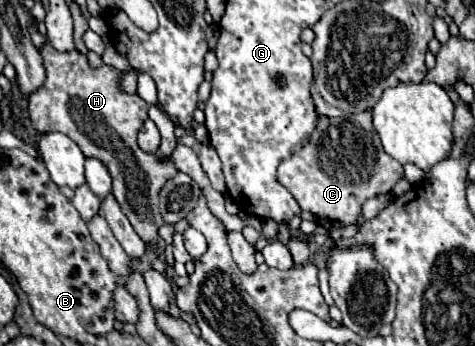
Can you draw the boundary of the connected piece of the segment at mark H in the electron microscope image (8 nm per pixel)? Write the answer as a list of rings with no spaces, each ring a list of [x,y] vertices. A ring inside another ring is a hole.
[[[50,44],[42,50],[46,82],[40,90],[28,98],[28,114],[32,126],[40,132],[62,132],[70,136],[84,156],[94,156],[102,160],[114,182],[114,196],[122,206],[122,212],[128,216],[134,230],[140,238],[156,252],[158,228],[162,226],[158,210],[158,192],[168,178],[178,170],[170,166],[160,166],[154,154],[146,154],[138,148],[136,136],[148,120],[148,104],[138,94],[124,94],[116,88],[118,72],[110,66],[92,70],[86,56],[72,52],[58,52]]]

